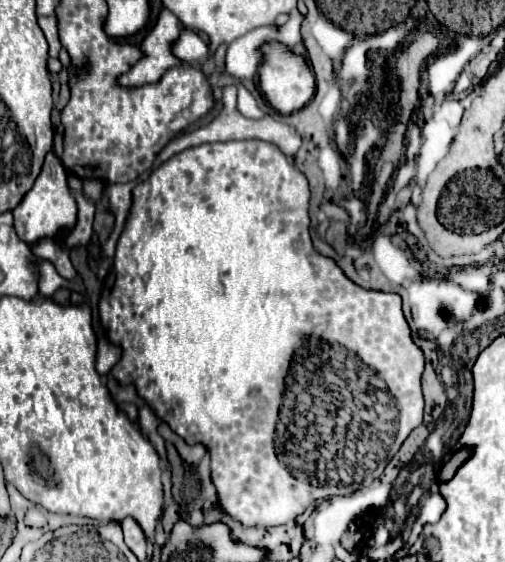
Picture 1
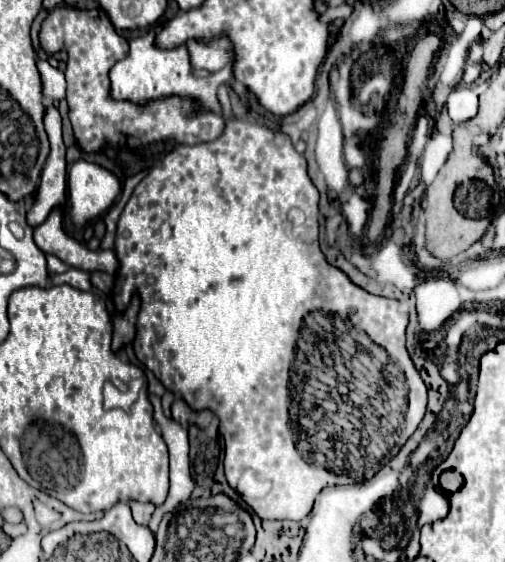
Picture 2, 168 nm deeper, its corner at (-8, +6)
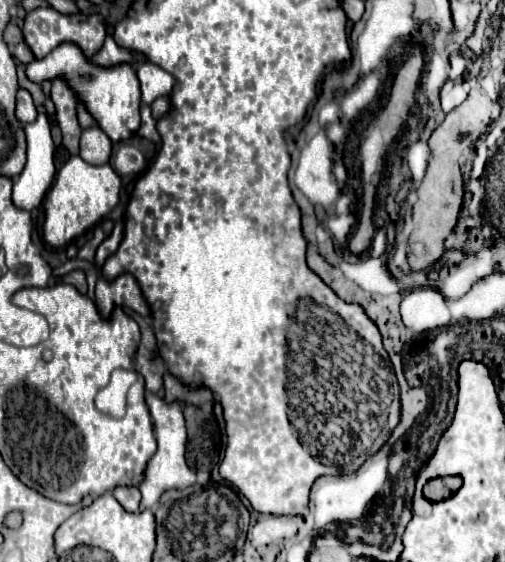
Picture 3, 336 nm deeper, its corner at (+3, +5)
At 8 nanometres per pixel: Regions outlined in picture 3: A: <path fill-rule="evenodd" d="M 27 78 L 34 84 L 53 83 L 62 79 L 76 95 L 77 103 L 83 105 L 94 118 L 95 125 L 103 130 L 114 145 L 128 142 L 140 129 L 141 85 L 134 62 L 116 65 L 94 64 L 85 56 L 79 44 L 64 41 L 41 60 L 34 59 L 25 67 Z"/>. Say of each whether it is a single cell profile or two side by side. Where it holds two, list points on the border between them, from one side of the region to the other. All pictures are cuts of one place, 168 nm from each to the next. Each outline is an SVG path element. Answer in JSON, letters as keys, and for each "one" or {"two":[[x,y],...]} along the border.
{"A":"one"}

